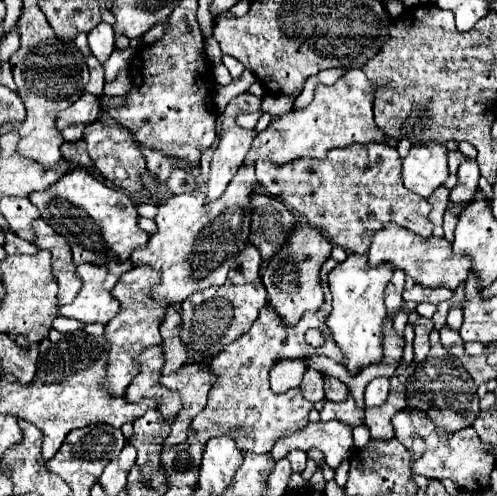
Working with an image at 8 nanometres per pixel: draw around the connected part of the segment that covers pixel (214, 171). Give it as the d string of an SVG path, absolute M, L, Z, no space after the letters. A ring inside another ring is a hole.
M243 92L243 94L239 94L237 98L233 98L233 100L227 104L225 112L219 116L219 120L221 120L221 132L219 132L219 136L221 136L221 138L219 138L217 150L213 152L213 162L211 162L211 172L209 172L209 184L207 184L207 200L217 200L217 198L225 192L227 184L231 182L231 178L235 176L235 172L239 170L239 166L243 164L247 152L251 150L251 142L253 142L253 138L257 136L257 132L255 132L255 130L243 130L243 128L237 126L237 122L235 122L235 118L237 118L239 114L249 112L249 106L261 106L261 98L257 98L257 96L249 94L249 92Z

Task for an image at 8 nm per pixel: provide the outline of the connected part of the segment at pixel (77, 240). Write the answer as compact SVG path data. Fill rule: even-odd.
M73 168L49 188L31 192L29 200L39 208L41 218L71 244L75 264L107 264L107 260L125 262L133 250L149 242L149 236L137 226L137 212L131 198L117 188L105 186L83 168Z

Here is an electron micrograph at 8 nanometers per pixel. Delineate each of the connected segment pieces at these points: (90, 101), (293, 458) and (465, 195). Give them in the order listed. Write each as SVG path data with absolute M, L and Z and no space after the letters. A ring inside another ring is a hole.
M83 94L75 104L71 104L71 108L63 110L57 118L57 128L63 130L71 124L91 124L99 118L101 114L101 96L93 96L93 94Z
M291 450L289 454L287 454L287 460L291 462L291 468L293 468L293 472L303 472L305 470L305 462L307 462L307 454L303 452L303 450Z
M467 160L457 170L457 184L449 192L449 204L463 206L469 204L473 194L477 192L477 182L480 179L480 170L475 160Z

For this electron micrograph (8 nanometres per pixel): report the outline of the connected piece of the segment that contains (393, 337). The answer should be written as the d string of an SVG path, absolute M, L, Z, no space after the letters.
M385 318L385 324L383 324L383 360L381 360L381 364L401 362L403 360L403 348L405 348L403 336L399 336L395 332L393 320Z

